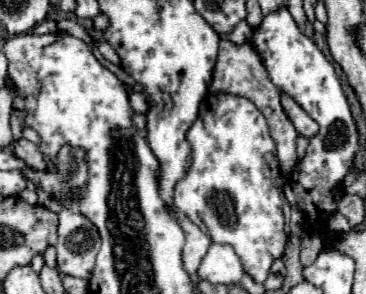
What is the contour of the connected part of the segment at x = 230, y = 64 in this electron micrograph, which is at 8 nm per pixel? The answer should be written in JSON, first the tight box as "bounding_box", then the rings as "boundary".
{"bounding_box":[208,40,296,176],"boundary":[[[220,40],[218,62],[214,66],[214,76],[212,76],[212,82],[210,82],[208,90],[210,92],[228,92],[228,94],[244,96],[244,98],[248,98],[256,104],[256,108],[264,114],[264,118],[268,122],[268,130],[270,130],[272,140],[276,142],[280,170],[282,170],[284,176],[288,176],[288,172],[296,164],[296,128],[294,128],[294,124],[290,122],[290,118],[286,116],[286,112],[280,104],[280,88],[276,88],[270,82],[268,70],[264,66],[262,58],[258,56],[256,48],[250,42],[234,44],[234,42],[228,42],[228,40]]]}

